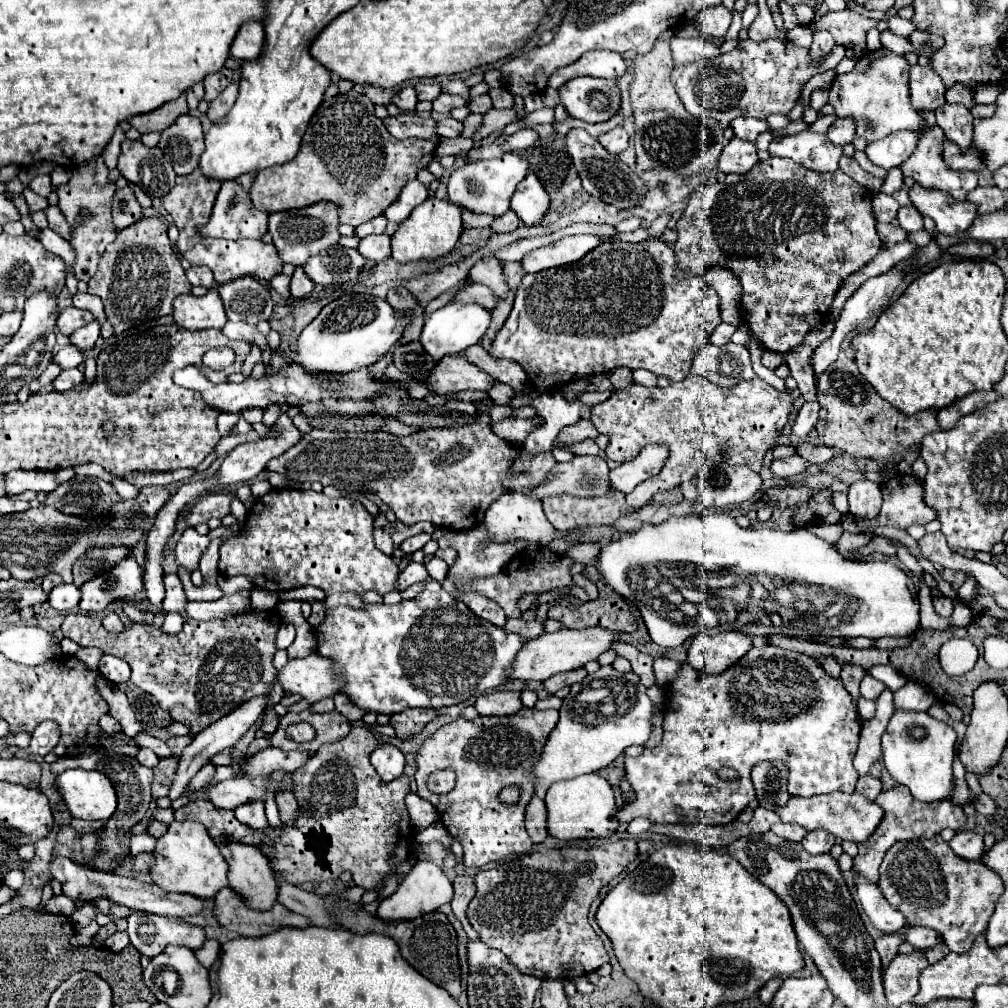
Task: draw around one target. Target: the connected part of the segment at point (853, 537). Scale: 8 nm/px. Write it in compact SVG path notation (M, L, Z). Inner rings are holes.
M844 532L842 540L838 540L834 546L838 548L838 552L844 558L852 558L852 552L856 548L860 548L860 546L866 546L870 540L872 540L872 534L850 534L850 532Z

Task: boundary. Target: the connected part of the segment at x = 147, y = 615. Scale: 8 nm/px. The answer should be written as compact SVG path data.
M127 605L124 608L125 614L136 623L148 623L154 618L154 613L152 612L141 612L136 609L133 605Z

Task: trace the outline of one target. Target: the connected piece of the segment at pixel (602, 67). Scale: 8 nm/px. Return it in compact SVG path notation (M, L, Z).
M592 50L586 52L580 60L576 60L570 66L564 66L560 70L556 70L550 80L548 86L550 88L560 88L564 86L568 80L578 78L578 76L592 76L592 78L608 78L608 80L618 80L620 76L624 76L628 70L626 60L612 52L612 50Z

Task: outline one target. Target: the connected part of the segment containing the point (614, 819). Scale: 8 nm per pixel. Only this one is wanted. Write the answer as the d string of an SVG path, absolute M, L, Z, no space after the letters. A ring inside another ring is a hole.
M598 772L582 774L572 780L554 782L548 788L544 798L548 808L548 832L560 840L576 840L576 838L606 838L614 834L620 826L618 806L614 802L614 790L606 778Z

